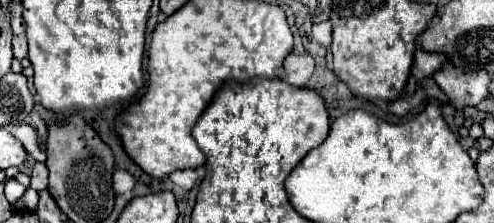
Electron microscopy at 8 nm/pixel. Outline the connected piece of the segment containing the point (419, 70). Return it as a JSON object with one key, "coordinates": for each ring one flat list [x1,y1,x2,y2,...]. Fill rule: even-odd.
{"coordinates":[[417,48,411,74,417,80,423,80,427,76,433,76,433,72,439,70,445,62,447,62,447,58,443,58,443,54,431,54,431,52,423,52,421,48]]}

